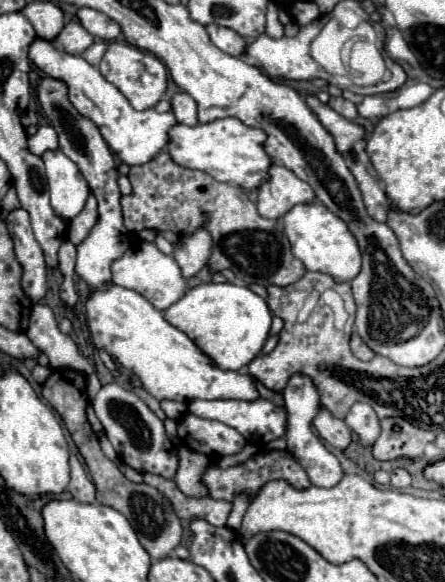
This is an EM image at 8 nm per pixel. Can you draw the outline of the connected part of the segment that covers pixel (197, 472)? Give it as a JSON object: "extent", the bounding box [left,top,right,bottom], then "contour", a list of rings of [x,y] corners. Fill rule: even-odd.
{"extent":[175,447,211,499],"contour":[[[179,447],[179,469],[175,475],[175,483],[179,491],[195,499],[209,497],[207,487],[203,487],[203,471],[209,465],[211,465],[211,459],[207,455],[191,451],[189,447]]]}

